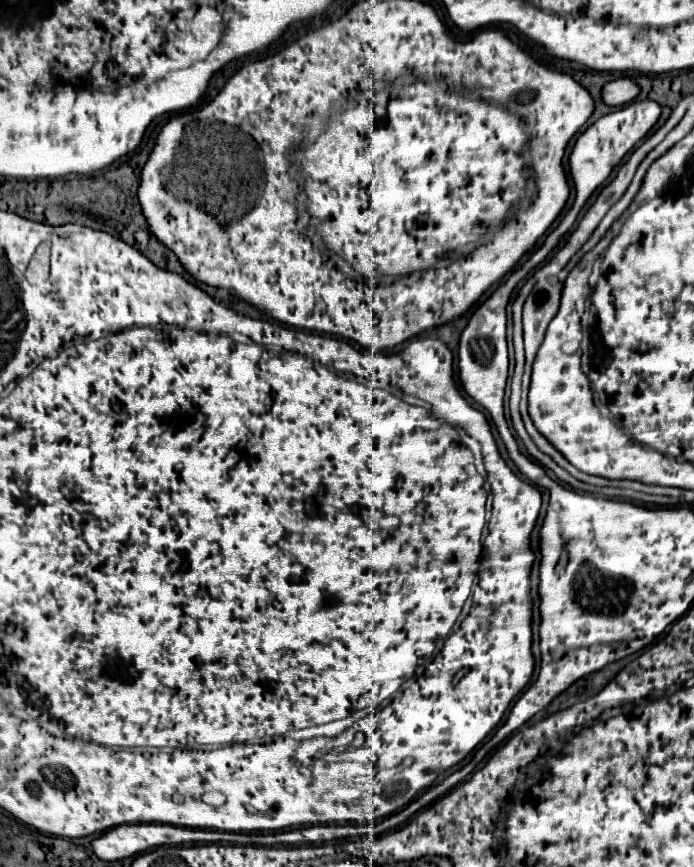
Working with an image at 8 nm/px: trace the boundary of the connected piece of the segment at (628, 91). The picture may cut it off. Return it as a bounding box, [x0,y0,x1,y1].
[602,78,640,106]

